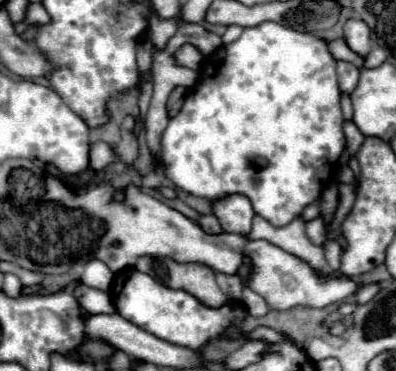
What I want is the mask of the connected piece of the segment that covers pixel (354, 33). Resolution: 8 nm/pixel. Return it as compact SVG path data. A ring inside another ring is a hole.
M349 19L345 23L345 41L347 45L359 53L367 55L371 51L371 37L369 37L369 27L361 19Z

